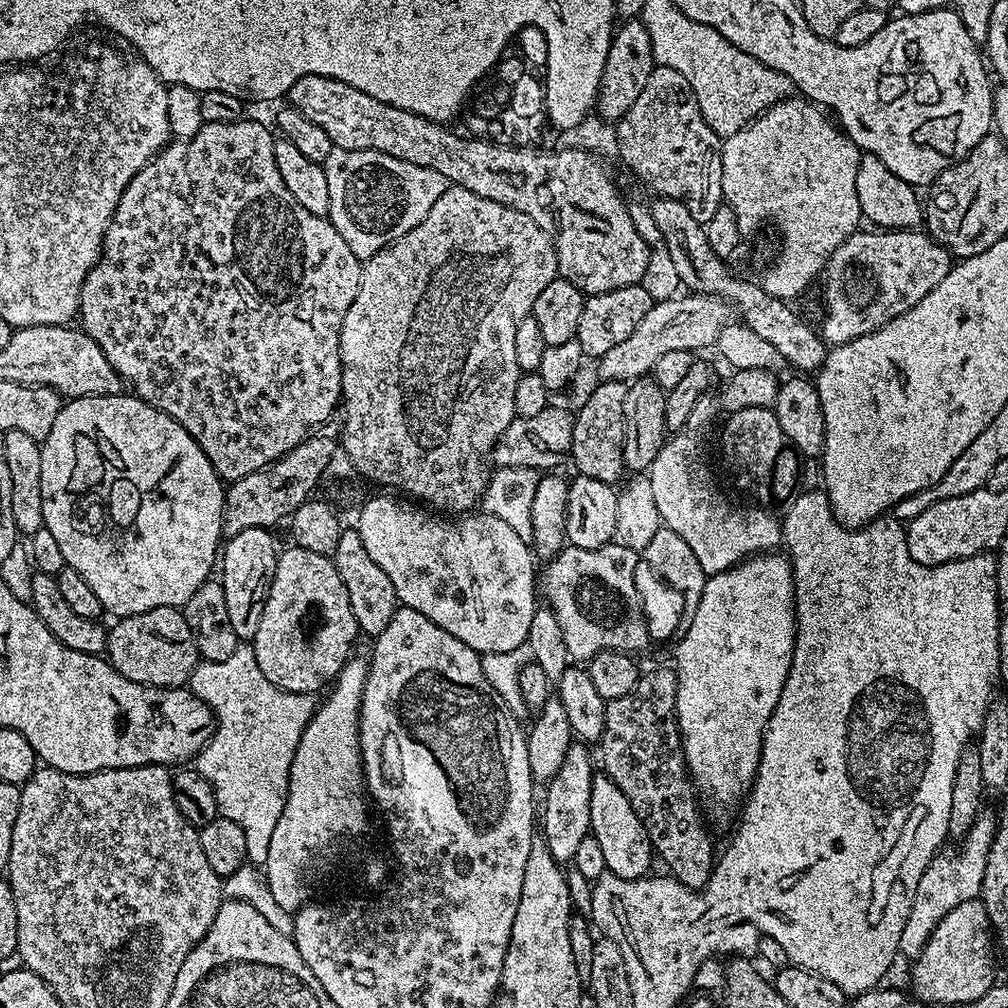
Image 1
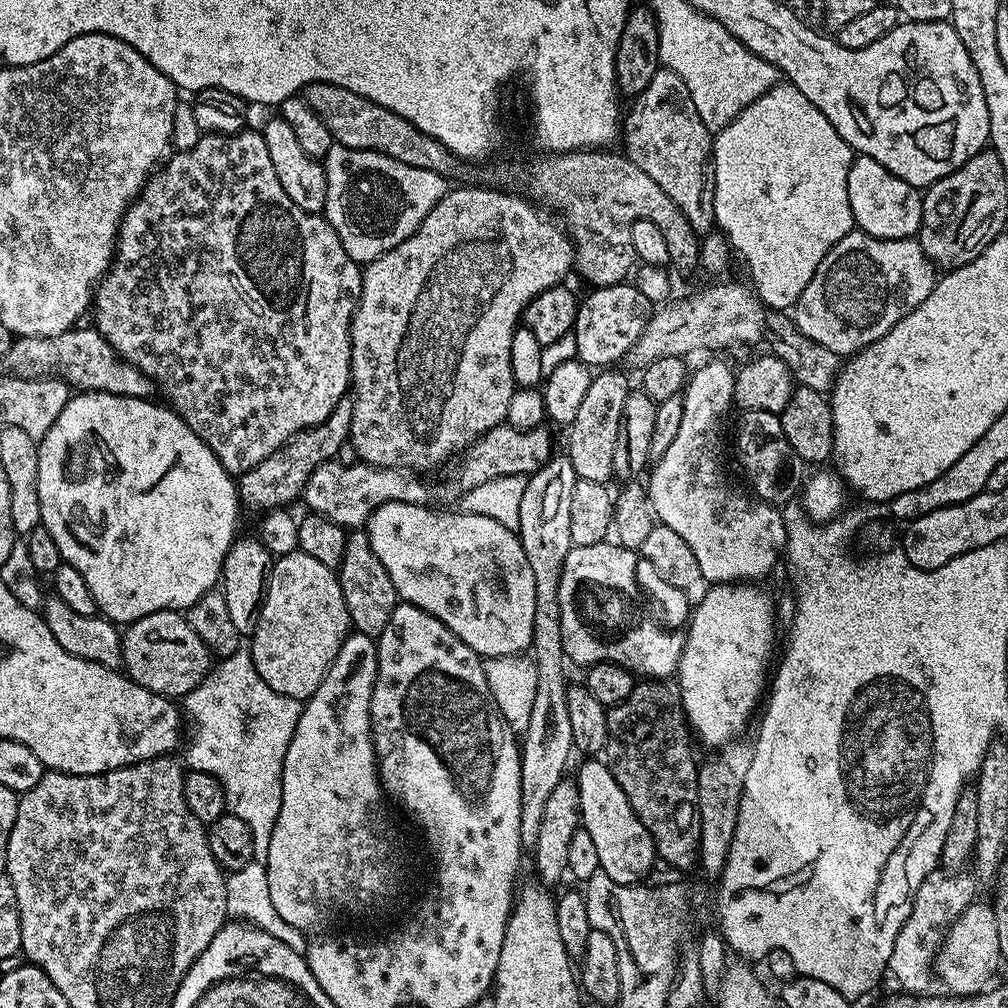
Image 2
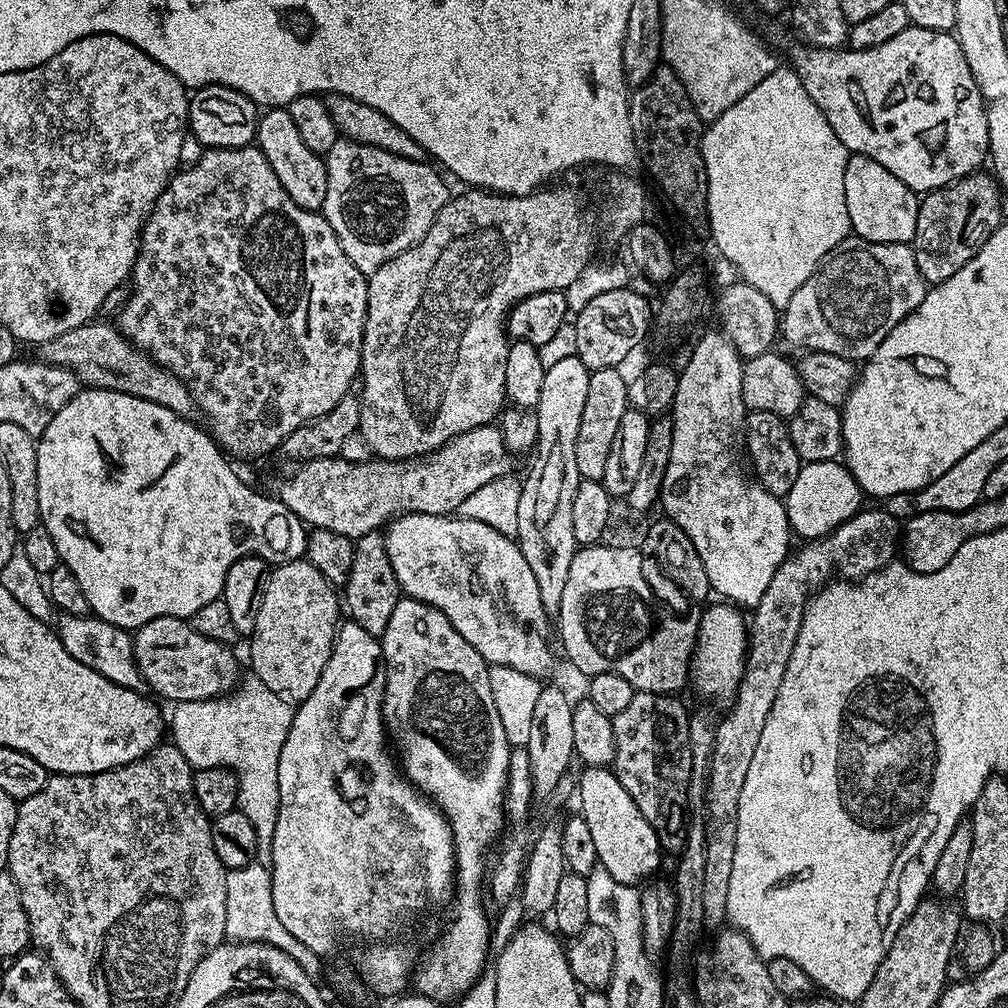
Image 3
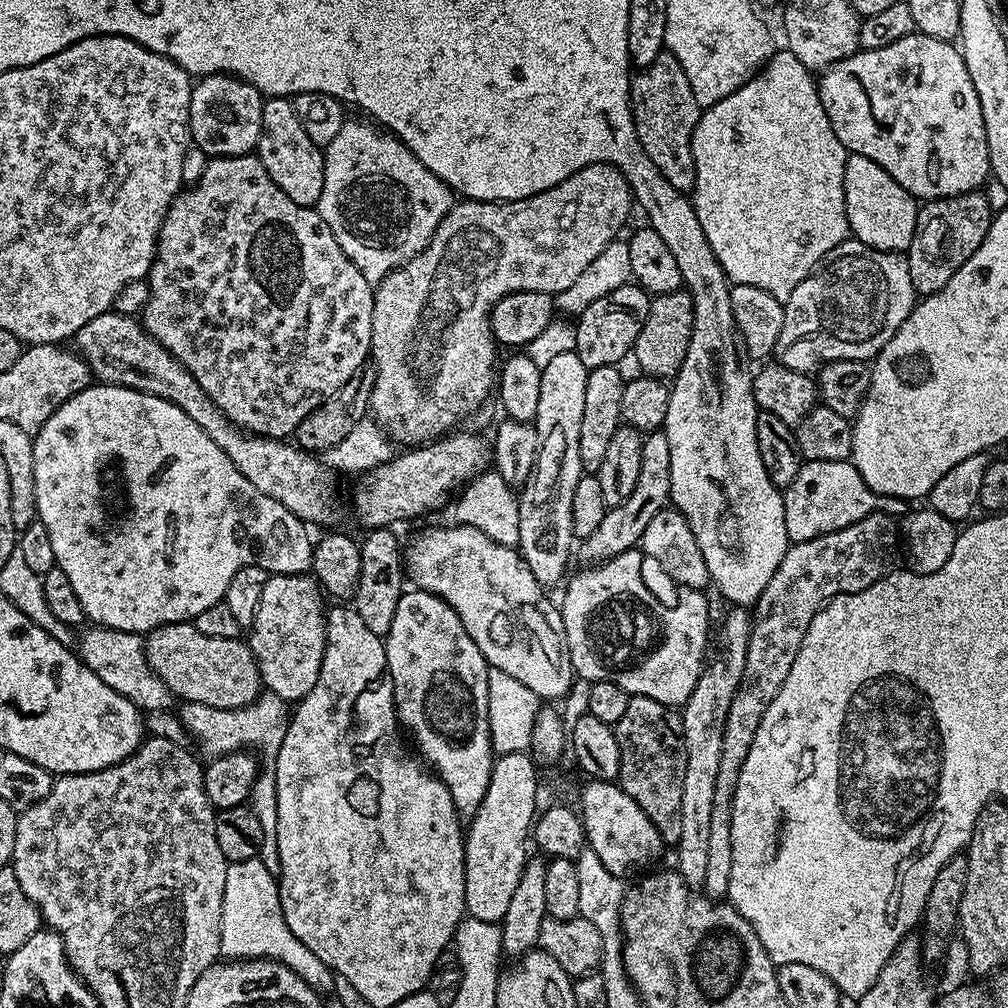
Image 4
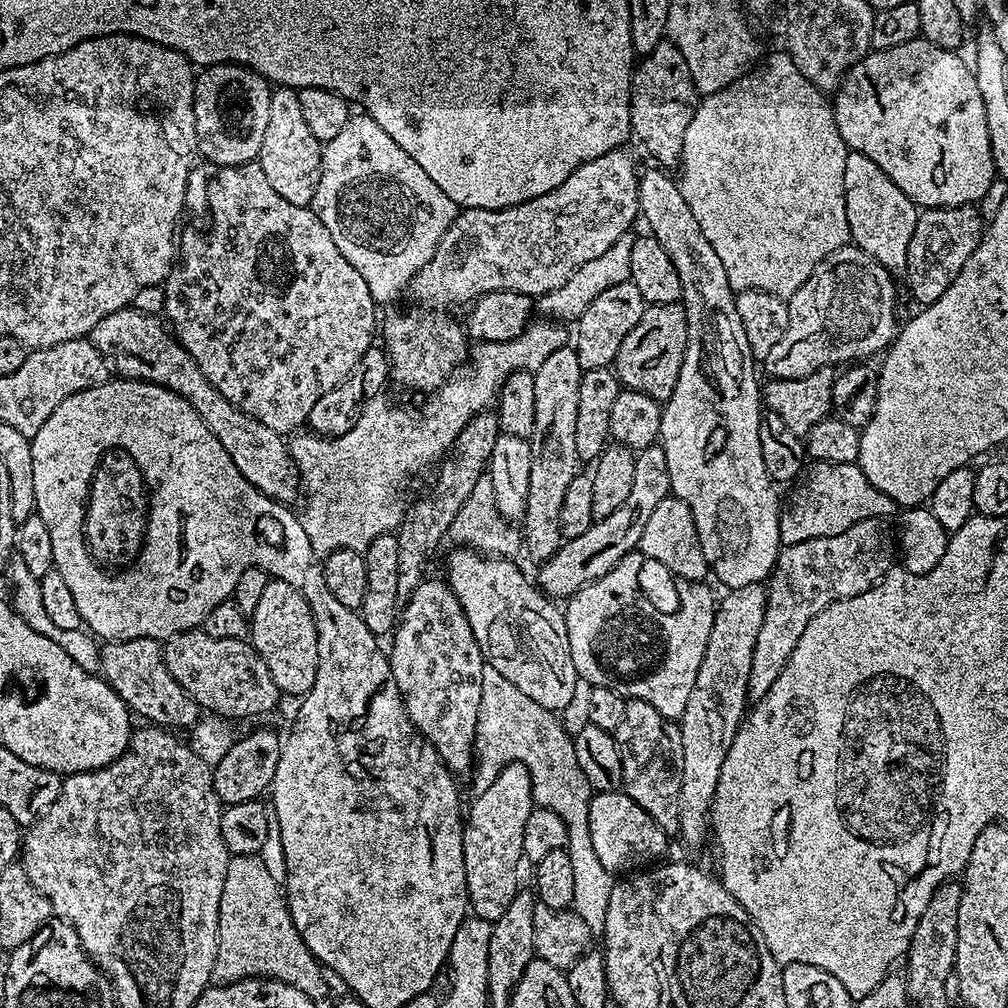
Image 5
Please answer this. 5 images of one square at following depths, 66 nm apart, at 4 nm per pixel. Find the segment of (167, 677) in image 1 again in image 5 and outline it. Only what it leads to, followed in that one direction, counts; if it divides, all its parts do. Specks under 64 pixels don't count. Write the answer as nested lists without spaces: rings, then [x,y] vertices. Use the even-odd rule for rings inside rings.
[[[182,630],[163,641],[162,655],[174,682],[178,682],[205,713],[213,716],[232,722],[244,720],[247,716],[260,716],[270,711],[282,700],[280,687],[268,682],[270,670],[266,670],[266,662],[262,662],[248,640],[215,640],[203,630]]]

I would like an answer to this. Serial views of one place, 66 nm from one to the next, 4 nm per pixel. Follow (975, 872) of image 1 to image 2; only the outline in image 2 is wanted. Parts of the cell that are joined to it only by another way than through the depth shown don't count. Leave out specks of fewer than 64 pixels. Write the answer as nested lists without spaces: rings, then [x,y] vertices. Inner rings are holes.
[[[937,870],[932,872],[927,876],[922,882],[922,886],[918,886],[918,890],[916,891],[916,897],[912,900],[912,909],[910,910],[910,914],[906,918],[906,922],[902,926],[902,930],[898,930],[898,938],[894,938],[894,950],[890,954],[890,958],[888,959],[888,967],[884,970],[884,975],[882,977],[883,987],[888,987],[887,990],[892,994],[924,994],[929,991],[928,988],[931,986],[932,982],[934,983],[934,969],[936,967],[936,956],[940,952],[940,948],[943,946],[944,937],[948,933],[949,925],[955,923],[957,919],[961,916],[961,914],[966,911],[966,909],[973,904],[973,902],[977,899],[976,895],[976,887],[978,887],[977,881],[973,879],[971,875],[968,874],[949,874],[943,870]]]

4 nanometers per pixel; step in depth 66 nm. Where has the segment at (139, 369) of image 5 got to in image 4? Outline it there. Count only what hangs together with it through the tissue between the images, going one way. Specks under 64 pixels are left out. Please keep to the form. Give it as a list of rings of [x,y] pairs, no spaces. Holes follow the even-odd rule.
[[[109,310],[98,314],[98,318],[90,318],[82,330],[78,330],[74,337],[75,351],[79,352],[82,359],[88,363],[93,377],[104,386],[114,385],[123,388],[133,388],[142,394],[154,394],[162,398],[165,404],[178,406],[198,425],[198,430],[202,430],[204,436],[210,438],[214,446],[218,446],[221,452],[225,452],[230,462],[234,462],[237,473],[246,477],[262,494],[274,498],[274,502],[282,502],[290,514],[294,514],[300,520],[312,524],[324,524],[332,516],[332,495],[336,492],[336,484],[332,481],[332,476],[319,464],[317,457],[313,453],[304,451],[303,448],[292,442],[284,440],[273,440],[271,436],[254,436],[239,428],[235,424],[228,423],[226,414],[210,402],[210,394],[198,386],[198,378],[174,358],[174,354],[167,352],[148,331],[144,329],[143,323],[132,316],[123,316],[117,310]]]

